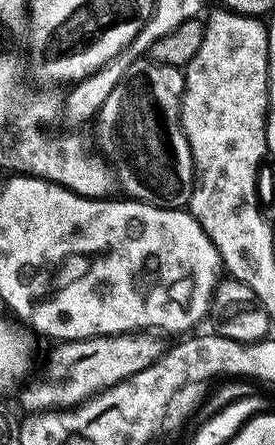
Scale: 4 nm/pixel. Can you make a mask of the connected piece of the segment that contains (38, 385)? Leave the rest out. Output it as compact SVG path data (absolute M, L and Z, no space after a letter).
M134 332L80 338L74 342L58 341L45 367L20 387L22 408L27 410L25 412L62 412L80 406L157 361L163 353L163 346L153 338L156 337Z

